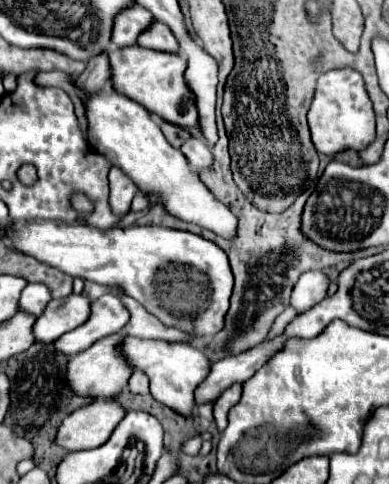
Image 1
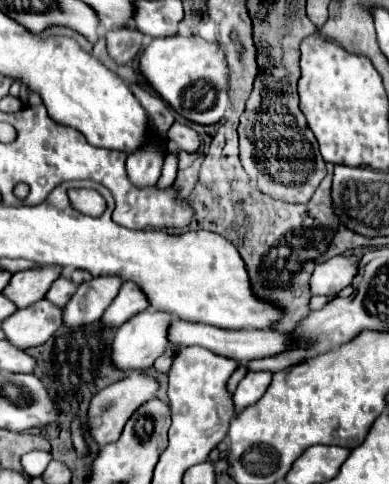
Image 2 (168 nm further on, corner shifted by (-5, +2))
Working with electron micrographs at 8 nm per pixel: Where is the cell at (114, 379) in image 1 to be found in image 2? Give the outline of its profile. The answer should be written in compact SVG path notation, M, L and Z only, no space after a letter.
M146 308L144 312L132 316L126 324L122 324L116 332L112 344L112 364L120 370L148 370L158 356L164 354L168 346L168 328L176 320L176 316L160 310Z

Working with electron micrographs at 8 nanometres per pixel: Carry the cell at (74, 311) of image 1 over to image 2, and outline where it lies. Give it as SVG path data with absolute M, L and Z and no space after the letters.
M96 276L90 282L82 282L78 292L64 306L64 326L78 328L100 320L104 310L118 296L122 282L120 276Z

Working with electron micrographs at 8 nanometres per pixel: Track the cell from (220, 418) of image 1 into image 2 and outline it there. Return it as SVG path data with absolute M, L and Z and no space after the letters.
M248 372L234 392L236 412L242 412L244 408L258 402L264 396L270 382L272 382L272 372Z

